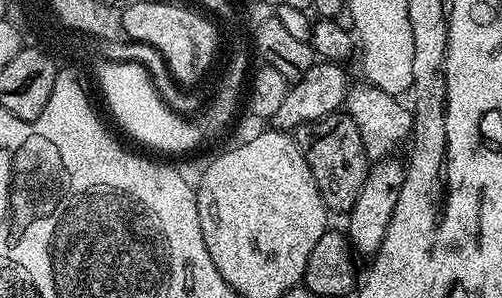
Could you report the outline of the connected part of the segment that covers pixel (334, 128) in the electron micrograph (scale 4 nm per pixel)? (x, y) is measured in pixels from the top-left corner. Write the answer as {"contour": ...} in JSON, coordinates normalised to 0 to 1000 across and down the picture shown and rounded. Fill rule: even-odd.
{"contour":[[[685,376],[653,383],[649,396],[608,409],[592,426],[588,460],[612,537],[612,564],[620,564],[620,591],[627,591],[627,617],[635,631],[635,658],[643,671],[649,708],[663,715],[665,705],[679,725],[693,721],[707,671],[715,671],[715,641],[723,634],[723,604],[731,604],[739,554],[731,510],[723,497],[723,456],[715,456],[715,430],[707,430],[707,403],[699,403]]]}

